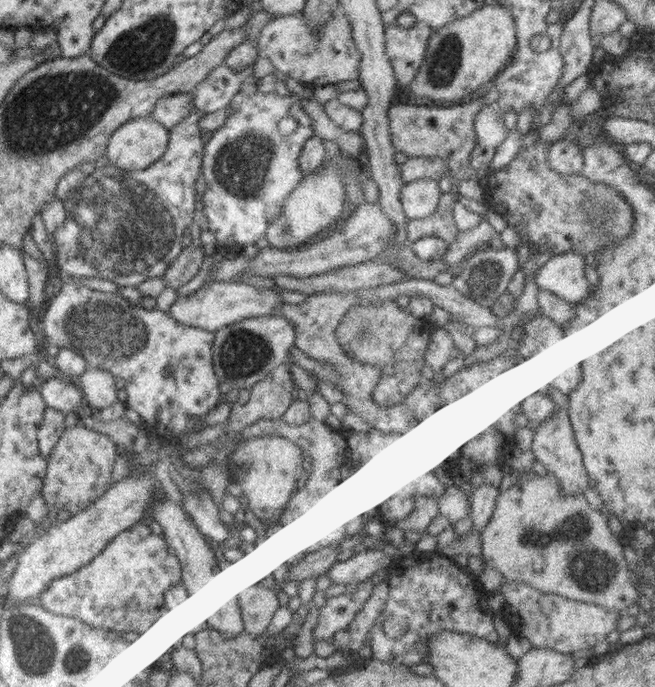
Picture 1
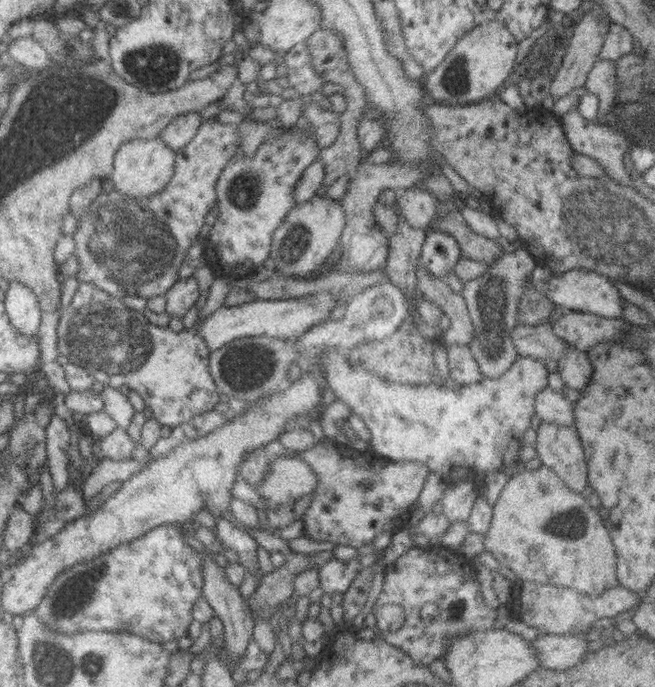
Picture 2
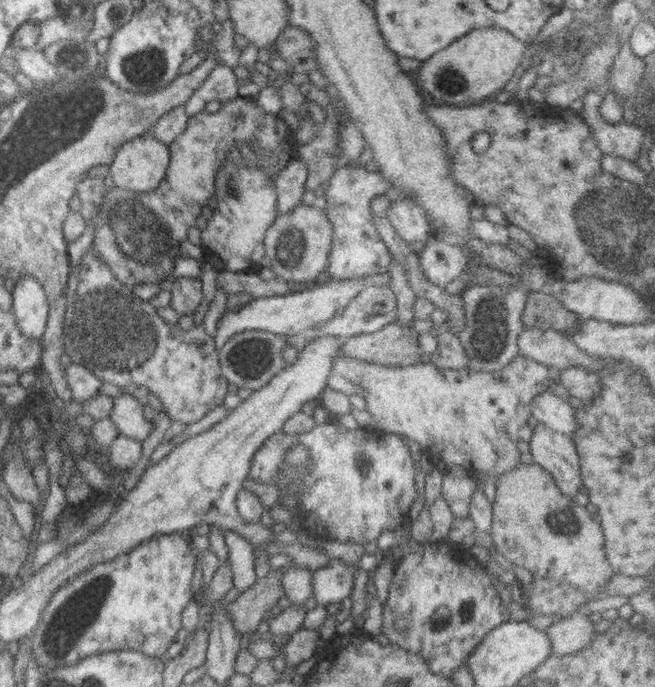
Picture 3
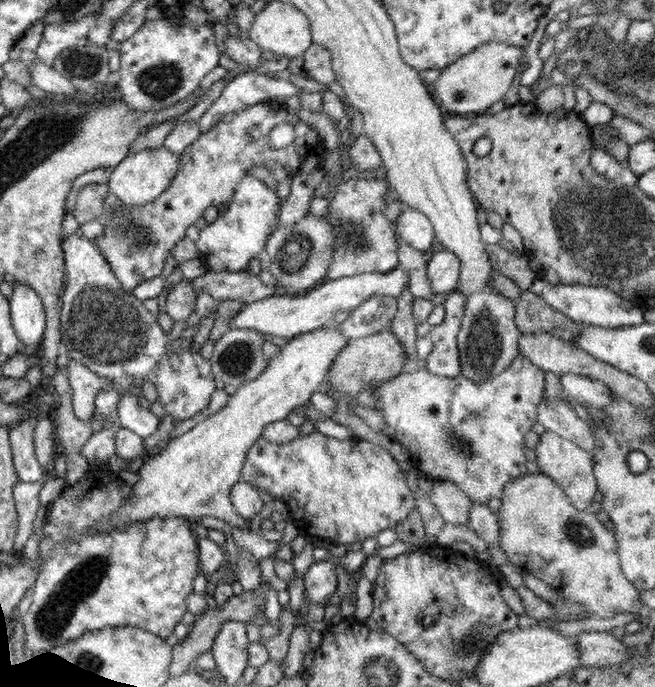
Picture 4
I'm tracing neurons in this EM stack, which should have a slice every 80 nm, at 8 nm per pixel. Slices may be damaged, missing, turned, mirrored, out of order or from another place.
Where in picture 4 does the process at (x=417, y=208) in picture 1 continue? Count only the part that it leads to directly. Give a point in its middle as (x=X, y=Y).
(x=417, y=231)

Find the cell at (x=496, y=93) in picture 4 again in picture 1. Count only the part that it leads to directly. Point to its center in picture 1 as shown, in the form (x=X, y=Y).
(x=466, y=53)

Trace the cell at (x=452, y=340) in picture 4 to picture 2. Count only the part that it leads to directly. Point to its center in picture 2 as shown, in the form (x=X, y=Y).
(x=463, y=368)

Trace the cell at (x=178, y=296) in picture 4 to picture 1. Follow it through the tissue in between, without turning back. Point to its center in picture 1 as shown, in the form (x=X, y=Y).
(x=189, y=262)

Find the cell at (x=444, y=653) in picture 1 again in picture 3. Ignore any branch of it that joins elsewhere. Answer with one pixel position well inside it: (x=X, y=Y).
(x=508, y=653)

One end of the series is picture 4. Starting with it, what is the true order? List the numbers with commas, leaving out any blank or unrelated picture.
4, 3, 2, 1

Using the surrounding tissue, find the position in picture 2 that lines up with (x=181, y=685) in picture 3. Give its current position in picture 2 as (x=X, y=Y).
(x=196, y=675)

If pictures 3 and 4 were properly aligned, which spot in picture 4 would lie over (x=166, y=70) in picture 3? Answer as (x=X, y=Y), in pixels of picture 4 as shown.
(x=183, y=78)

